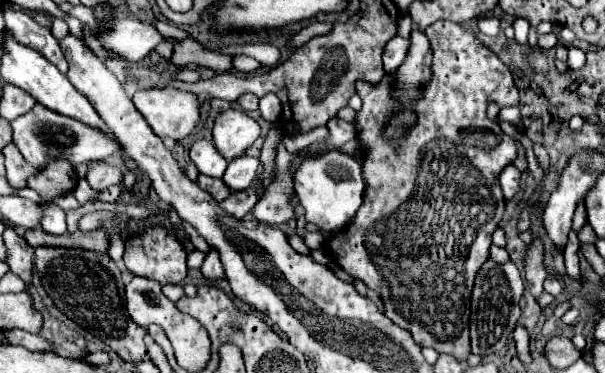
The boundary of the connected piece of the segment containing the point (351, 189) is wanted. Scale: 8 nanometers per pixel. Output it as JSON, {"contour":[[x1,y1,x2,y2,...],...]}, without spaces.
{"contour":[[328,150,318,158,306,158,294,174,294,192,302,208,306,210,304,216,310,224,316,224,320,232,336,232,352,220,362,204,362,166,356,162,354,156,342,154,338,150]]}

